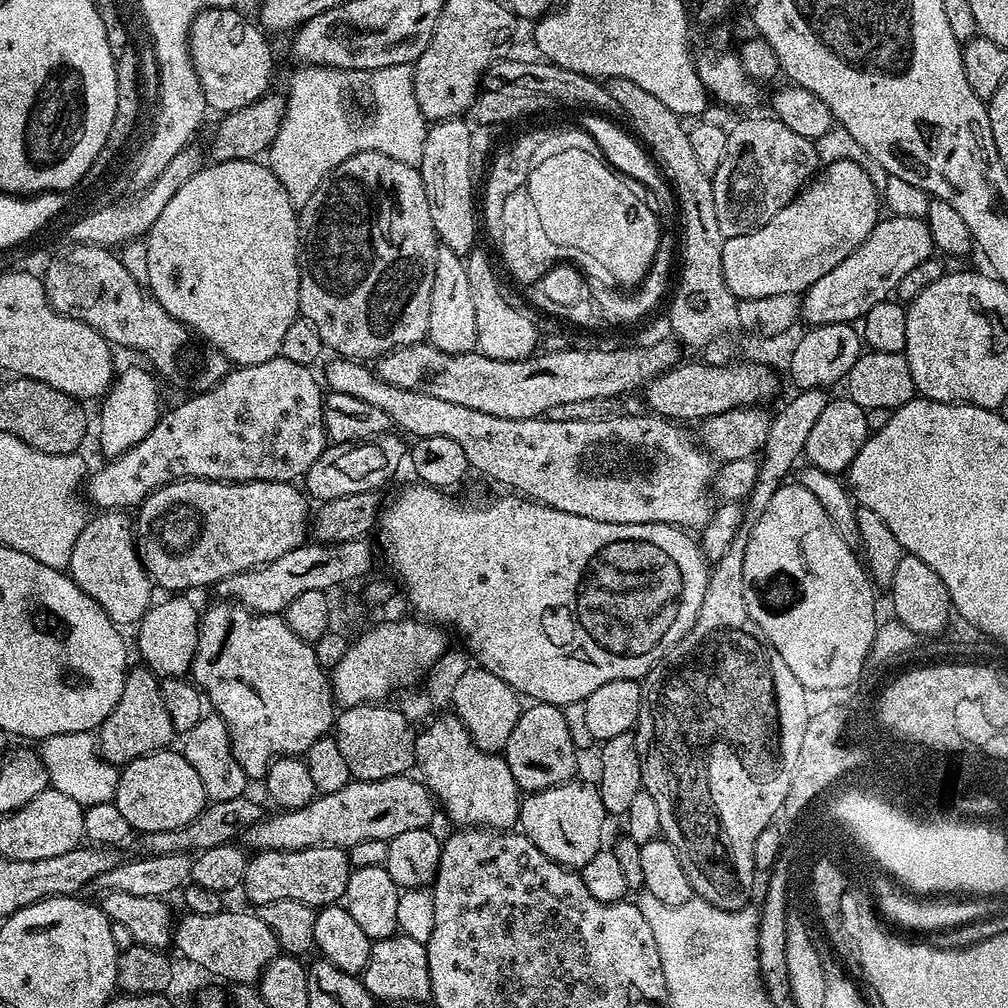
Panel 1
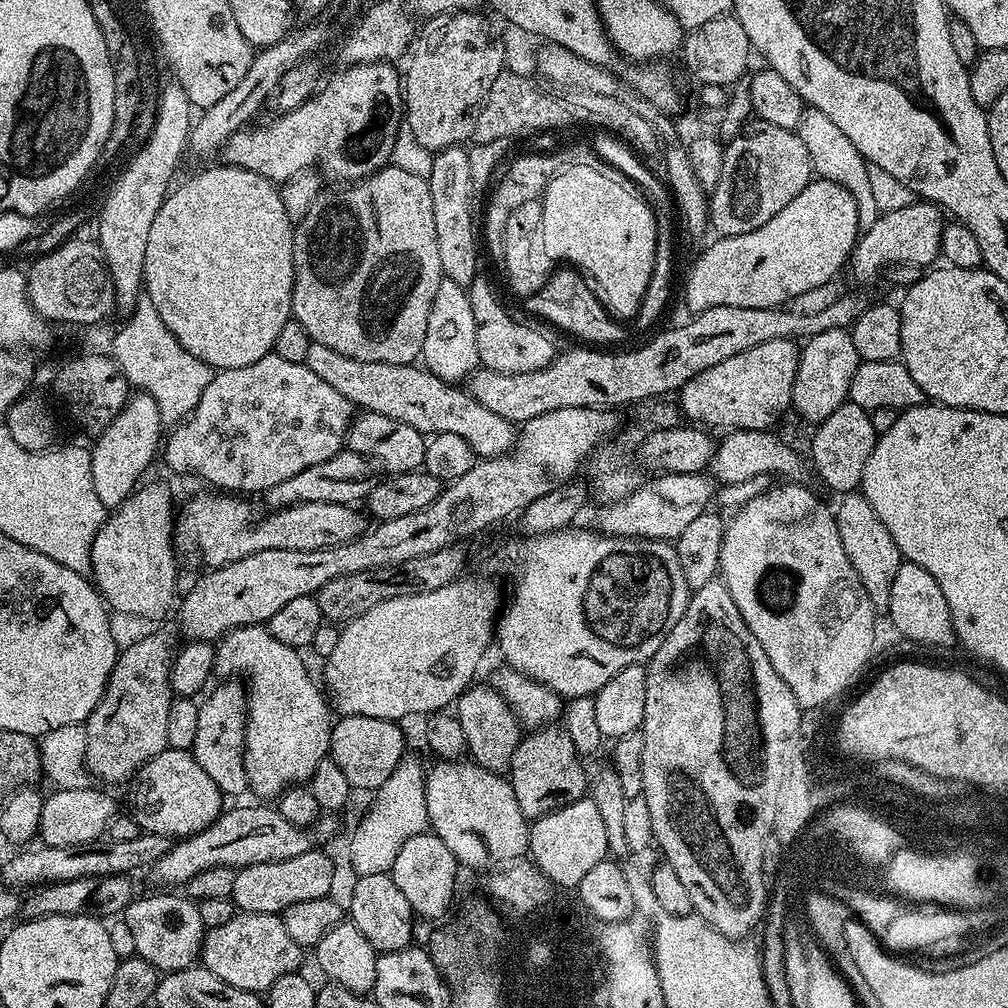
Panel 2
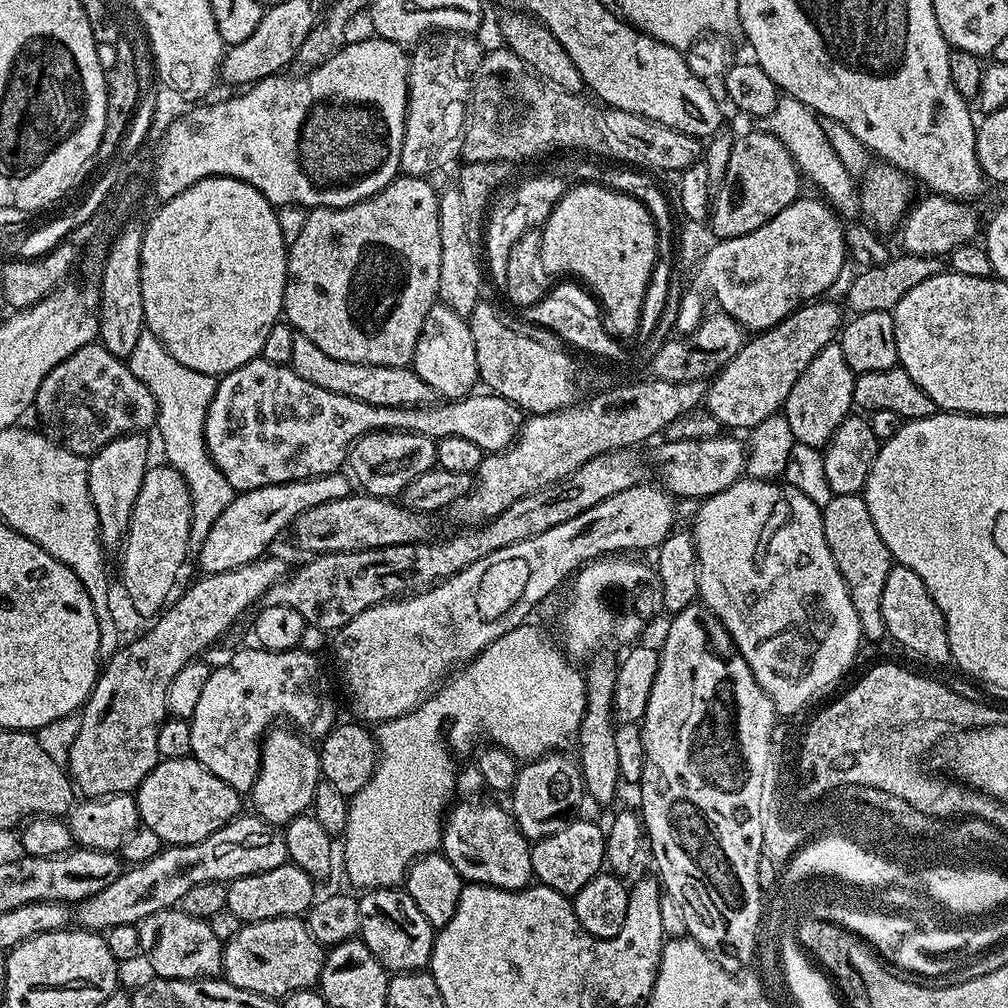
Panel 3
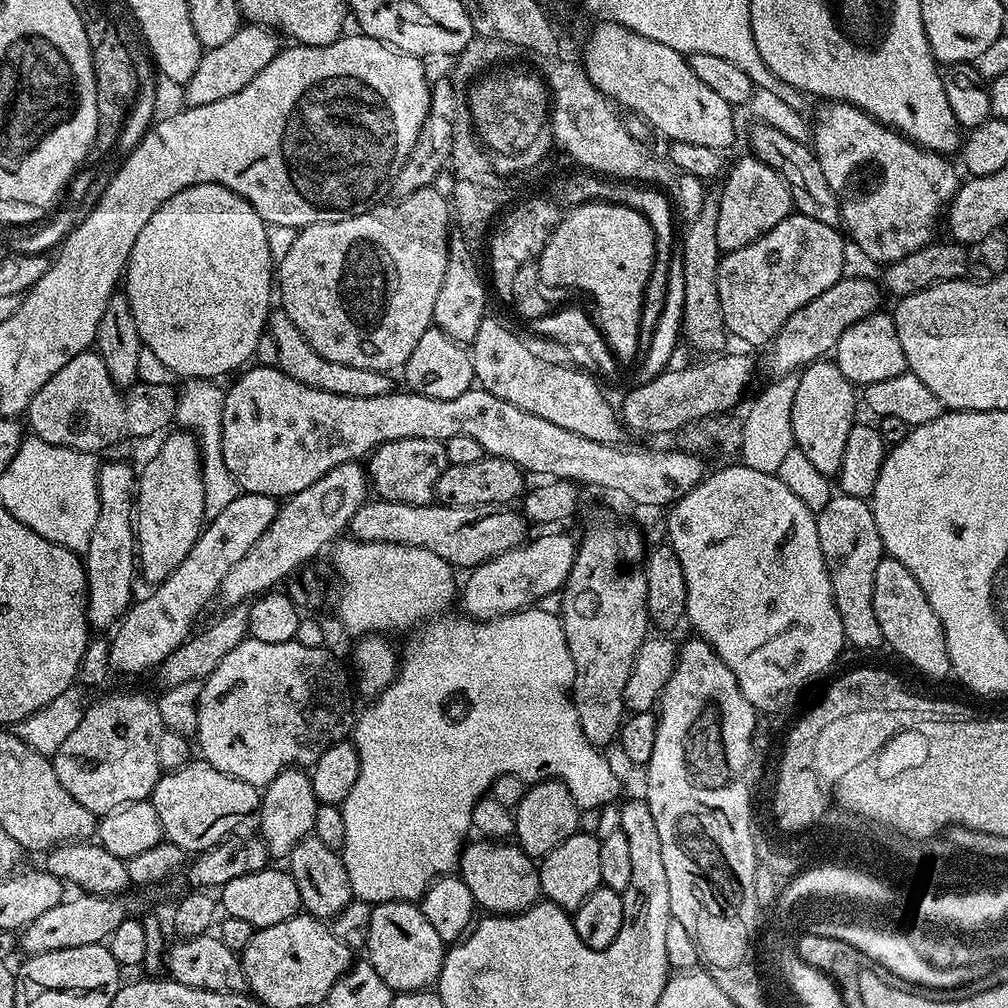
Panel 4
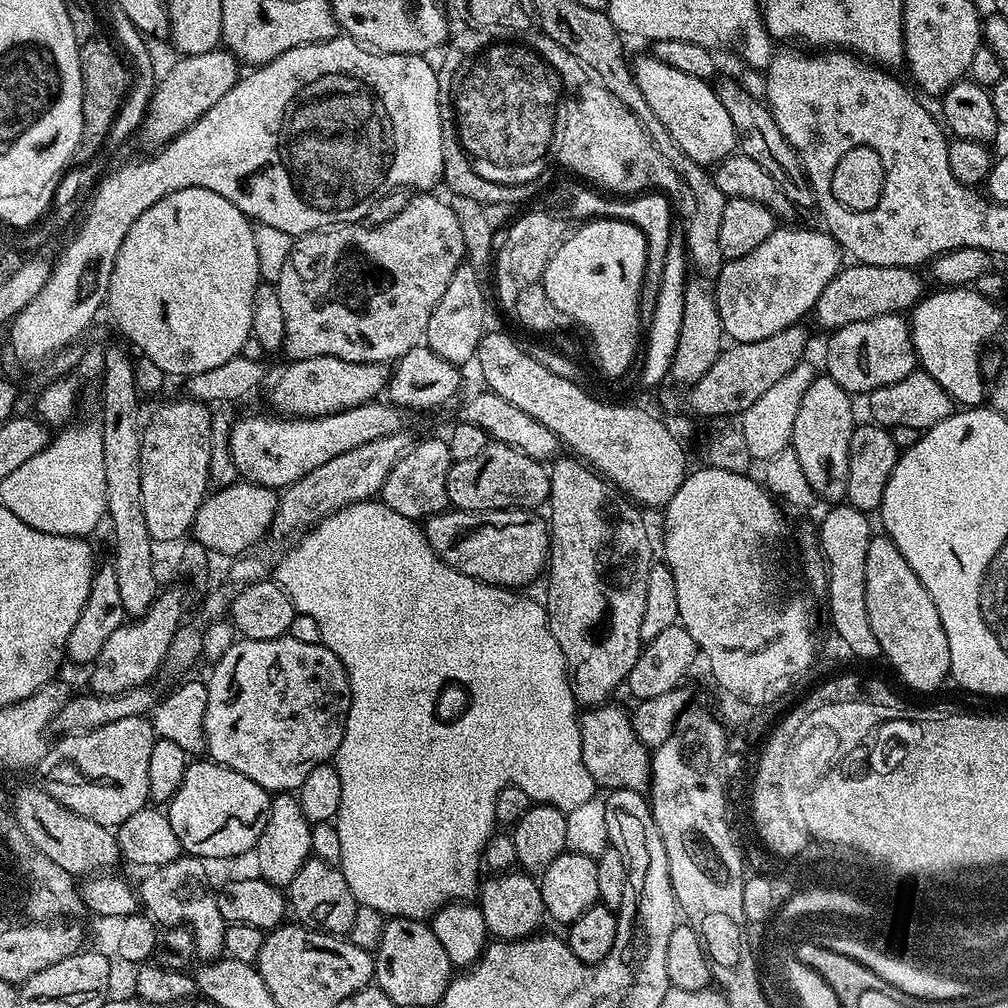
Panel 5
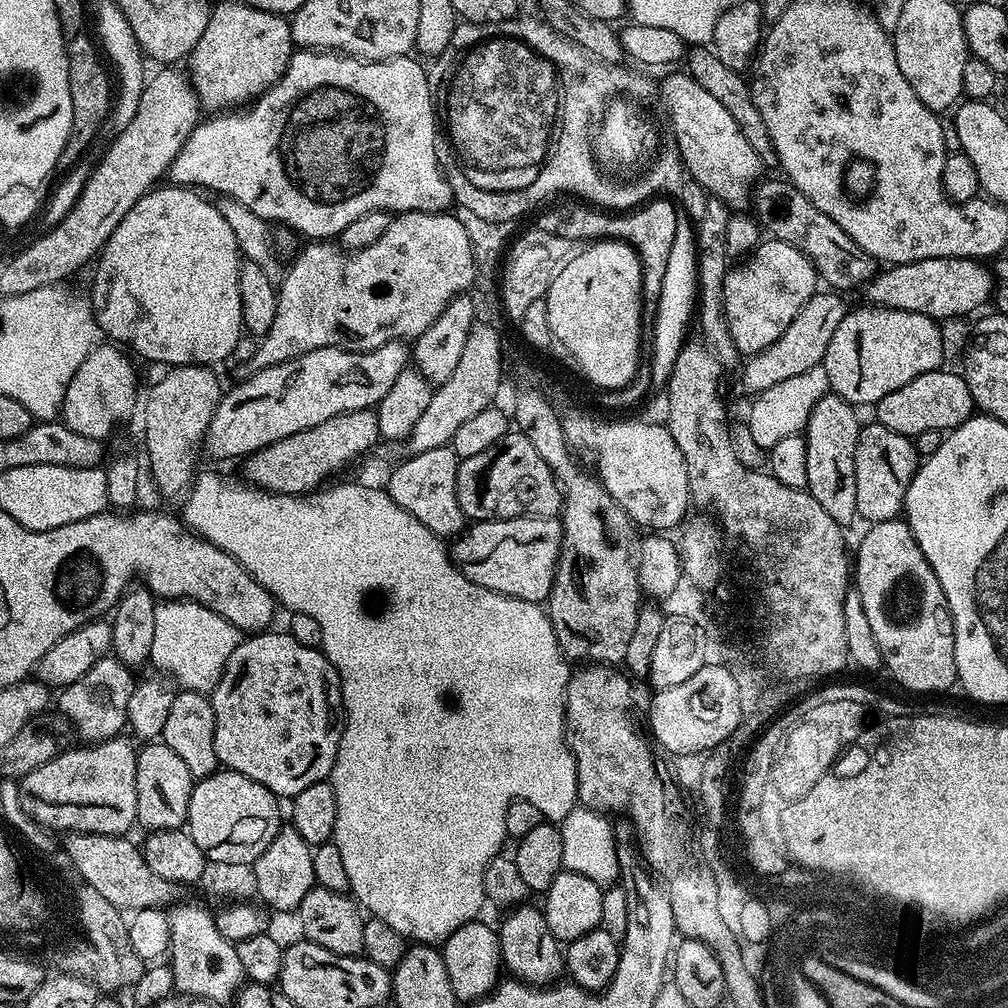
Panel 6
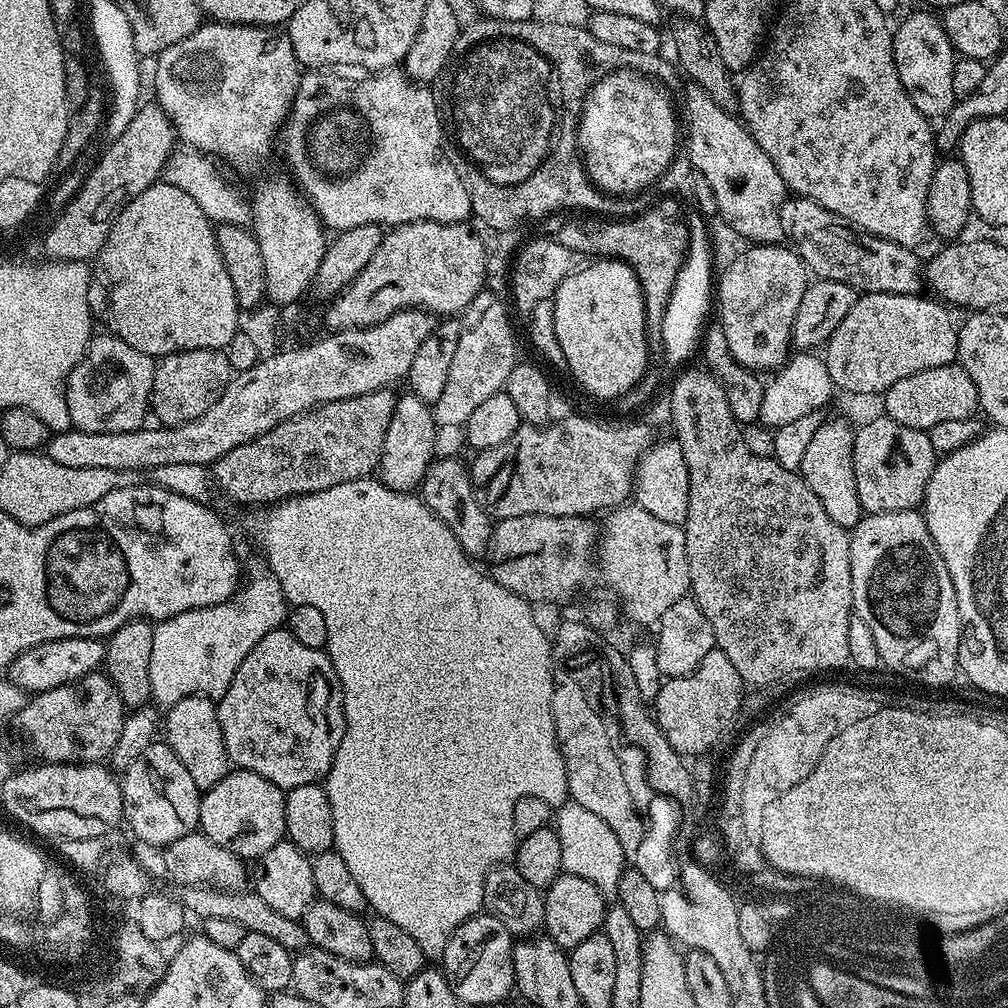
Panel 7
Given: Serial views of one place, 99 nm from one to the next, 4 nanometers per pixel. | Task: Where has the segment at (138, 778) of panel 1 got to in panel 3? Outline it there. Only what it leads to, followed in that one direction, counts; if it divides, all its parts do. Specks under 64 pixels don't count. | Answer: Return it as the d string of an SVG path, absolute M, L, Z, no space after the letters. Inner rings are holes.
M179 756L160 763L146 774L135 790L140 824L154 830L165 845L193 844L210 838L222 826L241 815L241 793L235 792L222 778L210 774L195 756Z

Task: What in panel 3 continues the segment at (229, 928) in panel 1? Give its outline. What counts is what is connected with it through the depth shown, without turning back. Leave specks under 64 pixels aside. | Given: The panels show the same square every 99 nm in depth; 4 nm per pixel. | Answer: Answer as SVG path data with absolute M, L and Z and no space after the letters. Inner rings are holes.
M283 916L244 924L234 938L224 944L223 979L254 994L283 998L291 992L312 988L322 974L325 945L308 932L307 923L295 916Z

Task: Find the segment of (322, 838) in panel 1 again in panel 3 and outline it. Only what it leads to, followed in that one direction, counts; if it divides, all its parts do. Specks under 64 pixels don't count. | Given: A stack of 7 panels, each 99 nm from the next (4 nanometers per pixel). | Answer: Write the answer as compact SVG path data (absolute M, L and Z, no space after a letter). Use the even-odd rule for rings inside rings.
M241 814L202 842L164 846L145 864L125 867L123 874L114 878L106 890L98 890L98 894L80 901L78 924L98 933L114 926L139 925L150 914L177 907L182 894L201 882L228 884L246 874L262 874L287 863L289 858L283 831L265 822L261 816Z

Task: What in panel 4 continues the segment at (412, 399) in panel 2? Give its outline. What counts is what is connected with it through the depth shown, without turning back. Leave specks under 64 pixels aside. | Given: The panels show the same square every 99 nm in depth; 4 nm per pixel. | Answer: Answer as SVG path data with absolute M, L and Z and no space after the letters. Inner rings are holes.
M276 306L268 313L268 323L266 325L267 335L274 338L278 345L278 367L280 371L285 372L294 382L302 382L311 388L326 390L330 394L339 396L353 396L354 398L378 398L382 394L393 391L393 377L386 372L378 370L366 370L365 368L355 368L354 366L342 366L338 362L323 360L314 349L310 342L290 322L290 318L284 313L284 309Z

